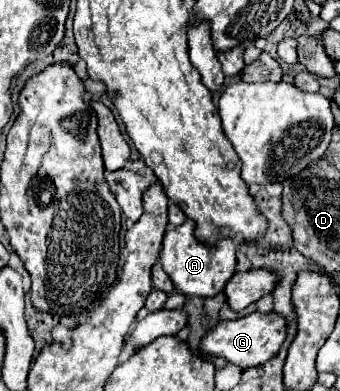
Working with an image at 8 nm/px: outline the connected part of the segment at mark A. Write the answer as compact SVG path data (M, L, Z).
M186 219L182 225L166 231L160 261L168 277L174 281L176 291L188 297L214 297L224 291L228 279L236 273L236 245L232 239L222 239L220 243L210 245L198 241L194 237L194 221Z

